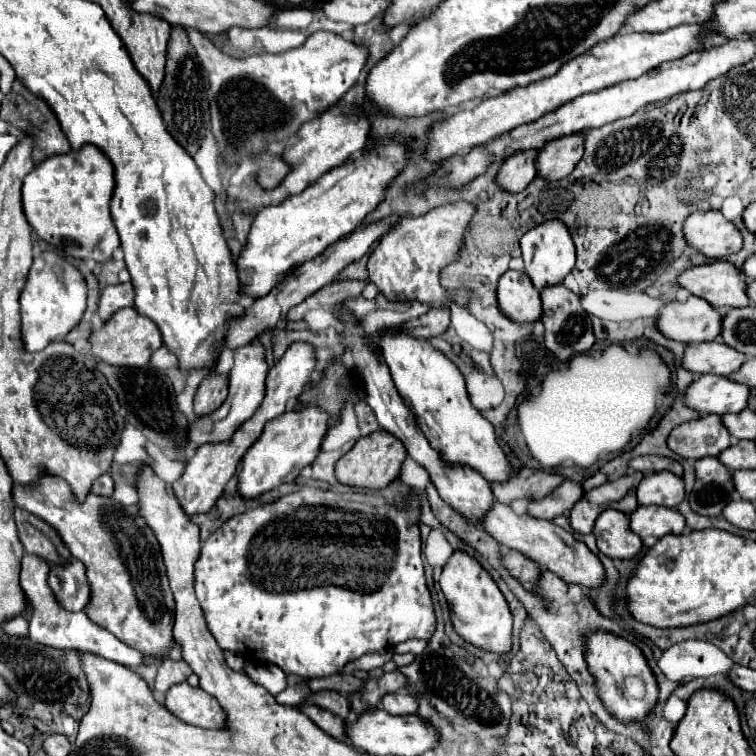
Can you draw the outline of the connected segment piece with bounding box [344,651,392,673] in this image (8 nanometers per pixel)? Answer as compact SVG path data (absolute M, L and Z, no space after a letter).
M380 651L380 653L368 653L356 661L352 661L350 665L344 667L344 673L354 673L356 669L364 669L370 671L374 667L382 667L388 659L392 659L392 651Z

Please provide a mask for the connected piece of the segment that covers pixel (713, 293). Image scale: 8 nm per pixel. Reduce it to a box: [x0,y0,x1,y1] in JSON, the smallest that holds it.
[676,261,748,307]

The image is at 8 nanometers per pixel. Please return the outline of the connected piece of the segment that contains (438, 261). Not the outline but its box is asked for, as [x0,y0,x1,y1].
[368,201,476,305]

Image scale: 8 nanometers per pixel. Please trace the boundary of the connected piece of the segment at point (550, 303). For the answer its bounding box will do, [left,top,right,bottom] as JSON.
[540,283,594,361]

